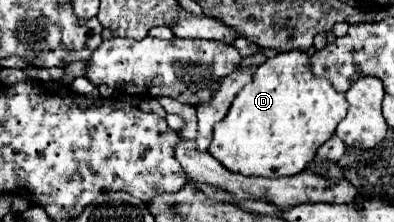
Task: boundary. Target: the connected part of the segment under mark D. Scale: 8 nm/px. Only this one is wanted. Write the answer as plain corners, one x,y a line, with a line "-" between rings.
300,50
280,52
260,64
248,82
234,98
228,114
214,126
214,140
208,152
228,170
244,176
282,178
300,174
308,162
314,160
316,150
334,134
338,122
346,116
348,102
342,92
336,92
328,78
312,74
310,56

